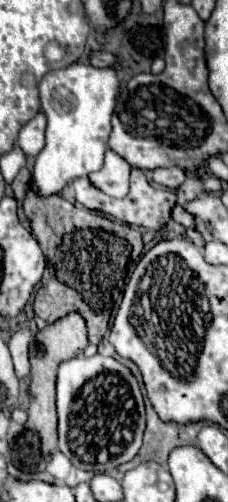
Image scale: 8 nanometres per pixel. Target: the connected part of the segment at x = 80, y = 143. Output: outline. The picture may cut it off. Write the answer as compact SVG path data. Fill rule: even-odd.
M77 62L43 76L39 92L47 116L47 130L45 146L33 166L33 188L39 196L59 194L75 178L87 176L103 166L117 90L119 80L115 68L93 68Z

